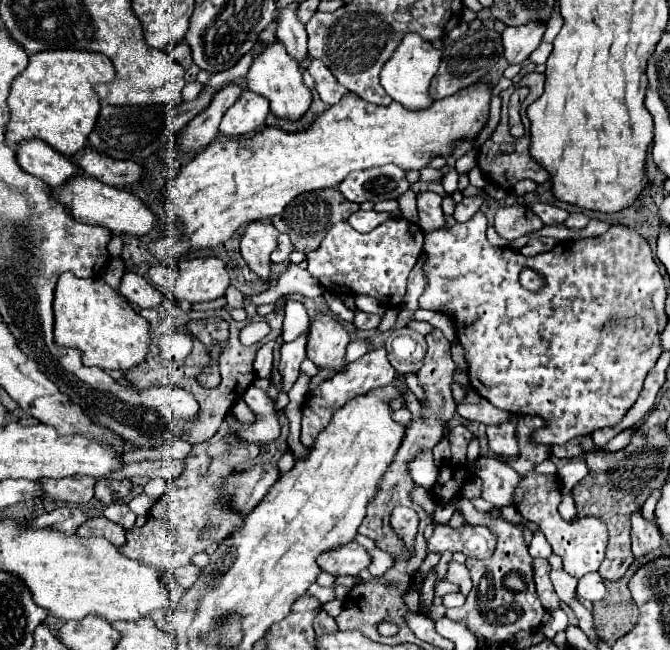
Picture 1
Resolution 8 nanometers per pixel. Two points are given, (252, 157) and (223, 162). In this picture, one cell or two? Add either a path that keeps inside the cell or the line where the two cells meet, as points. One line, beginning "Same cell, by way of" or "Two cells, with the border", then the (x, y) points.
Same cell, by way of (252, 161)

